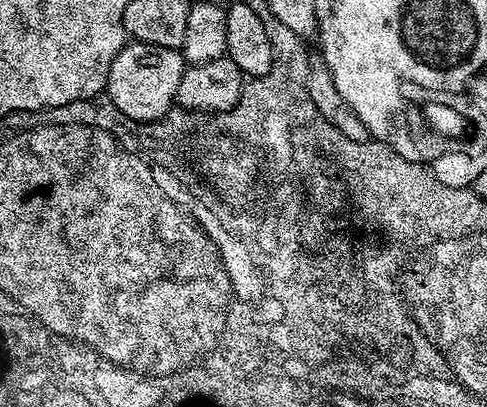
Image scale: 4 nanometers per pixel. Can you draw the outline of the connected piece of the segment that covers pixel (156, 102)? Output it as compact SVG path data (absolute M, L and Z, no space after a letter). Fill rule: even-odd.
M124 42L113 59L107 77L106 98L132 123L149 123L161 119L172 110L175 94L185 70L182 50L165 45Z

